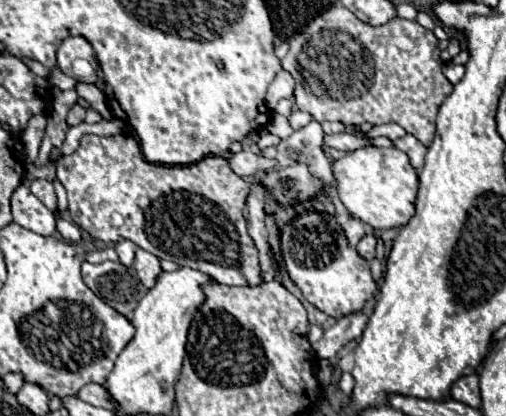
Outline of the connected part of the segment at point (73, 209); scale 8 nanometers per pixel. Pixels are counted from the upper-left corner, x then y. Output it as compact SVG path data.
M87 134L81 138L79 148L71 156L57 160L57 180L67 190L69 214L73 222L87 230L95 240L121 242L131 240L139 248L155 254L157 258L171 260L179 266L189 266L211 276L227 286L259 286L263 284L259 254L251 236L247 234L243 208L249 196L249 184L231 172L225 158L209 156L189 166L163 166L149 164L133 136L117 134L109 138Z

